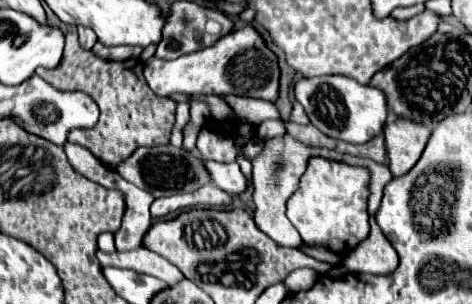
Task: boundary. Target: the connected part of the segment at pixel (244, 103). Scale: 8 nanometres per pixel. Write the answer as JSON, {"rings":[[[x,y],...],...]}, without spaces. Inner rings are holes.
{"rings":[[[222,96],[222,100],[234,110],[238,118],[244,118],[252,124],[262,124],[264,120],[282,120],[280,110],[266,100],[254,100],[254,98],[240,98],[240,96]]]}

